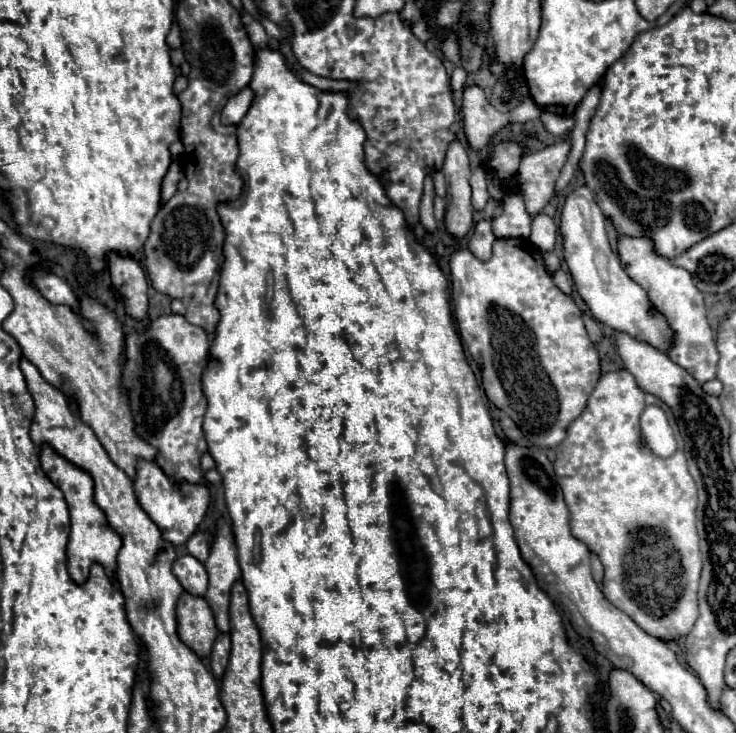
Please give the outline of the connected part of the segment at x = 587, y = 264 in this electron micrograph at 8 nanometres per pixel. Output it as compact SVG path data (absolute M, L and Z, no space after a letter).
M587 186L573 190L563 204L561 224L563 236L563 258L573 276L573 284L581 296L581 300L589 306L595 320L611 326L613 330L627 332L629 336L653 344L657 350L667 352L671 328L655 310L651 310L651 302L641 286L637 286L621 268L617 252L611 248L605 218L595 202L593 192Z

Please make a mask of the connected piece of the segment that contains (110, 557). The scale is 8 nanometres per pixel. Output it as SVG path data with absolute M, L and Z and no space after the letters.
M49 444L41 446L41 464L47 476L63 490L67 506L69 506L69 516L71 516L71 536L69 536L69 576L73 578L75 584L85 584L89 578L89 568L93 564L101 564L111 578L111 582L117 580L117 548L121 548L121 536L105 524L105 512L97 508L97 502L93 500L93 478L89 472L83 468L77 468L73 462L65 460L61 454L57 454Z

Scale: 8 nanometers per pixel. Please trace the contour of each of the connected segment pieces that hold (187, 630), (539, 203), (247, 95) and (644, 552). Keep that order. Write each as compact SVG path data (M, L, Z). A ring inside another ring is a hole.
M183 592L177 602L177 632L199 658L211 656L217 638L217 624L205 598Z
M563 140L559 144L547 146L535 154L527 154L521 158L517 182L525 198L525 210L529 212L529 216L539 214L555 196L555 182L567 162L569 150L571 142Z
M247 86L225 104L223 114L221 114L221 122L223 124L239 124L241 118L245 116L245 112L249 110L251 102L253 102L253 90Z
M619 370L619 372L607 372L599 378L599 384L595 386L595 390L591 392L589 396L589 402L587 402L587 408L585 412L569 426L569 432L567 432L567 438L555 448L555 454L557 454L557 460L555 460L555 472L557 472L557 478L559 478L559 484L563 488L563 494L565 494L565 502L567 502L567 508L569 508L569 514L571 514L571 532L575 538L583 540L591 552L595 552L599 556L599 560L603 562L603 568L605 568L605 578L603 578L603 594L605 598L621 608L637 626L641 626L647 634L653 634L655 638L659 640L675 640L683 634L687 634L697 616L699 616L699 610L697 610L697 584L699 584L699 574L701 574L701 552L699 552L699 536L697 536L697 528L695 528L695 510L697 510L697 486L695 486L695 480L691 478L691 474L687 472L687 460L683 456L683 442L677 434L677 424L675 424L675 418L671 414L671 408L667 404L663 404L657 396L653 394L647 394L643 390L637 388L635 384L635 378L627 372L627 370ZM647 404L661 404L661 408L667 412L667 418L675 430L675 436L677 436L677 442L679 442L679 448L677 452L671 456L671 458L661 458L661 456L655 456L649 448L641 448L639 446L639 436L641 436L641 430L639 430L639 414L643 412L643 408Z

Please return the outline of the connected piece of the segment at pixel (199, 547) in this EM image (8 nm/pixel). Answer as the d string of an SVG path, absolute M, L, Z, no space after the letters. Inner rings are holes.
M197 532L195 536L191 536L191 538L187 540L187 550L189 550L189 554L191 554L193 558L197 558L197 560L201 560L201 562L205 562L205 560L207 560L207 556L209 556L207 536L205 536L205 534L201 534L201 532Z

